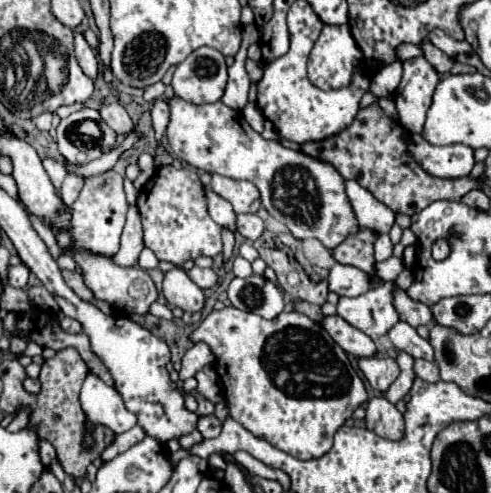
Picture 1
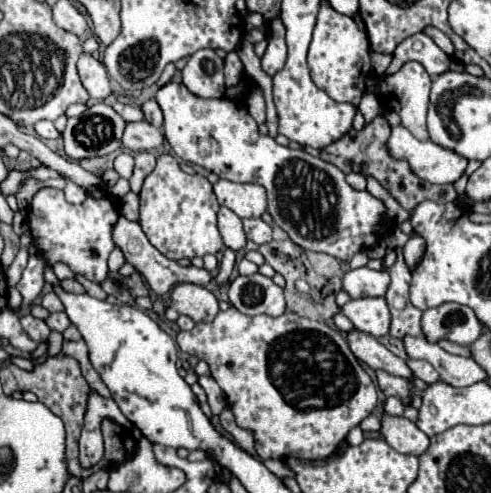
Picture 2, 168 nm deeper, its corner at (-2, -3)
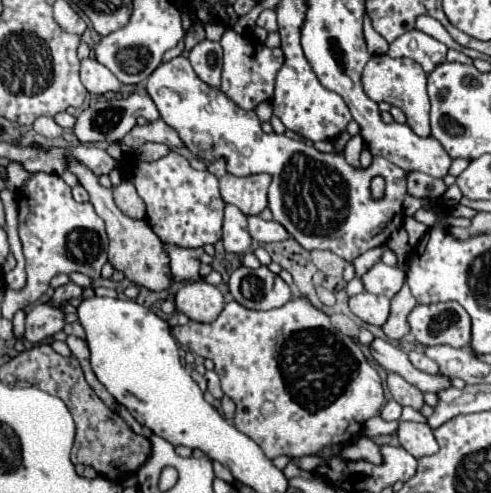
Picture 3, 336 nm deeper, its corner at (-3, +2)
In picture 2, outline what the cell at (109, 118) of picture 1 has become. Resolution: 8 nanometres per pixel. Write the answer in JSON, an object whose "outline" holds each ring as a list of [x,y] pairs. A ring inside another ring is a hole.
{"outline":[[[145,120],[143,122],[127,122],[125,132],[123,132],[123,144],[135,152],[153,150],[163,144],[163,134],[159,128],[151,126]]]}

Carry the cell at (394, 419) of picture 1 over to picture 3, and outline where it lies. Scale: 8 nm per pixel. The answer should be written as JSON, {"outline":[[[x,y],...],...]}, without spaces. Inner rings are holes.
{"outline":[[[402,421],[398,425],[398,431],[396,431],[398,439],[400,439],[400,445],[410,453],[414,455],[416,459],[420,457],[426,457],[426,455],[434,455],[438,453],[438,443],[432,435],[432,429],[430,425],[424,425],[424,423],[412,423],[412,421]]]}

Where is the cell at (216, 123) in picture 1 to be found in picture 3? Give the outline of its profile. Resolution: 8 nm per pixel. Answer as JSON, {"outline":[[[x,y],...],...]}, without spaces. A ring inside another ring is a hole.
{"outline":[[[180,55],[172,61],[164,61],[158,69],[148,77],[146,91],[152,97],[160,117],[166,125],[174,127],[182,137],[184,145],[202,161],[212,163],[216,159],[226,159],[226,169],[232,175],[246,177],[254,173],[268,173],[272,175],[272,183],[268,189],[268,207],[274,219],[304,247],[304,249],[328,249],[342,259],[356,259],[364,251],[386,245],[392,231],[402,227],[404,209],[402,201],[406,197],[406,177],[408,173],[398,165],[386,161],[384,157],[374,157],[368,169],[352,167],[346,159],[338,153],[320,153],[314,147],[306,145],[304,141],[294,141],[286,135],[278,133],[264,133],[260,121],[254,111],[244,111],[234,101],[230,101],[220,89],[206,85],[194,73],[188,57]],[[374,175],[382,175],[386,179],[386,195],[380,201],[370,197],[370,179]]]}

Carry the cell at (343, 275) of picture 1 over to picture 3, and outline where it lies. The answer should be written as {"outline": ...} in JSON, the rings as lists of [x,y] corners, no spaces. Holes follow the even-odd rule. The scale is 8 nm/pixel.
{"outline":[[[378,261],[370,269],[370,273],[366,273],[366,277],[362,277],[362,281],[364,281],[366,291],[392,299],[402,289],[402,285],[406,281],[406,273],[400,267],[388,267],[382,261]]]}

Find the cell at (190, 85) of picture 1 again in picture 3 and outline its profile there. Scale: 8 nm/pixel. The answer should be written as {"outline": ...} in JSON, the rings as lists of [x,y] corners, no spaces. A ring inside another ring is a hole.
{"outline":[[[204,39],[200,41],[188,55],[196,75],[212,85],[212,87],[220,87],[220,73],[222,73],[222,47],[218,41],[210,41]]]}

